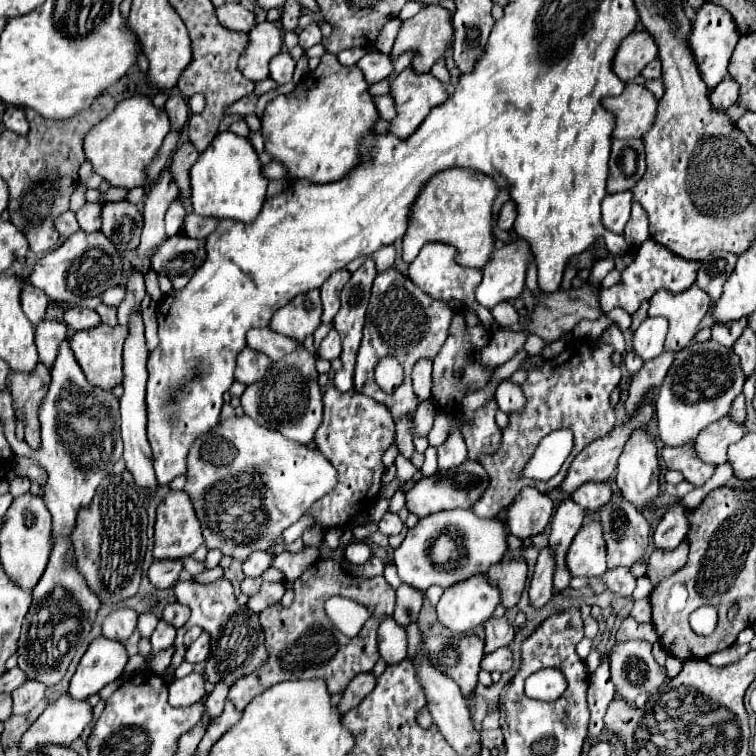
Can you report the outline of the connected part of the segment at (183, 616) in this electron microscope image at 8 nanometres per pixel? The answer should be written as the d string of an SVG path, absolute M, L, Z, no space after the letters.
M179 602L169 604L169 606L165 606L161 618L165 622L169 622L173 628L183 628L187 624L187 620L189 620L189 608L187 606L181 606Z

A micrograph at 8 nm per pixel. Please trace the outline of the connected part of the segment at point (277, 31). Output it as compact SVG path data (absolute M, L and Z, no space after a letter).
M261 22L249 32L249 42L239 58L239 72L253 80L269 78L269 60L281 52L283 30L273 22Z

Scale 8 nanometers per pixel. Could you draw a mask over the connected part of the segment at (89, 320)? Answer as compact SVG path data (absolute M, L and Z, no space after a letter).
M87 308L65 310L63 318L65 318L65 324L71 326L73 330L85 330L85 328L91 328L91 326L101 324L99 314L95 310L87 310Z

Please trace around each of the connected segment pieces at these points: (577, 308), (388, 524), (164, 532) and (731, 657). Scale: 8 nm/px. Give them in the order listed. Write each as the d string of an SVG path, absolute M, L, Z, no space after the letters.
M585 284L583 288L573 288L569 292L565 290L559 290L559 292L553 292L553 294L547 294L539 304L537 308L533 310L531 314L531 320L529 324L525 326L525 334L537 334L541 336L547 344L559 340L561 336L565 336L569 330L575 328L575 324L579 324L583 318L589 318L589 320L595 320L601 316L601 308L599 308L599 290L593 290L589 288L589 284Z
M387 512L387 514L381 518L381 522L379 522L379 532L381 532L381 534L391 536L391 534L399 534L401 530L403 530L403 522L401 522L401 518L399 518L397 514Z
M169 492L157 506L155 560L177 560L191 556L203 544L201 524L185 492Z
M733 644L733 646L727 648L727 650L713 652L713 654L707 658L707 662L713 664L713 666L725 666L725 664L731 664L731 662L743 658L747 652L749 652L749 644L743 644L743 646Z

